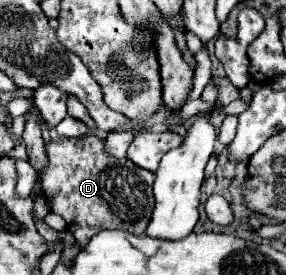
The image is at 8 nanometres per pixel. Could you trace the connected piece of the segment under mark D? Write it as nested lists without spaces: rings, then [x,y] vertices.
[[[82,136],[82,138],[58,138],[50,140],[46,144],[48,152],[48,168],[42,172],[42,190],[50,198],[52,212],[60,214],[68,230],[74,234],[74,238],[84,246],[98,230],[102,228],[122,228],[132,234],[142,234],[150,222],[152,208],[154,208],[154,196],[152,196],[152,184],[154,184],[154,172],[142,170],[128,158],[112,158],[104,154],[104,140],[96,136]]]

